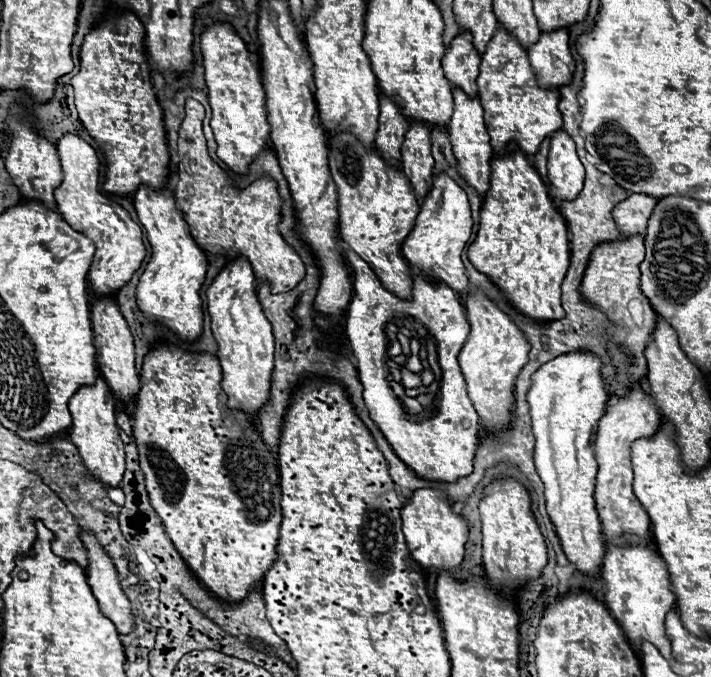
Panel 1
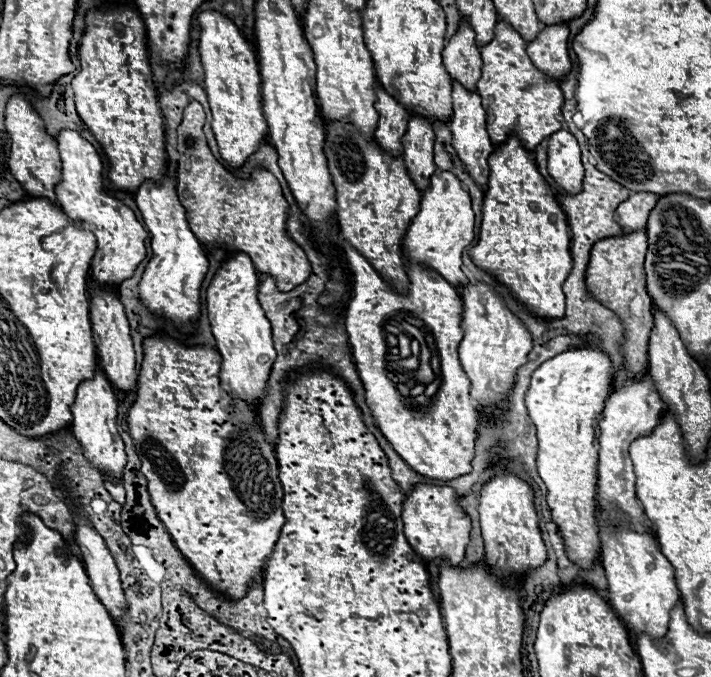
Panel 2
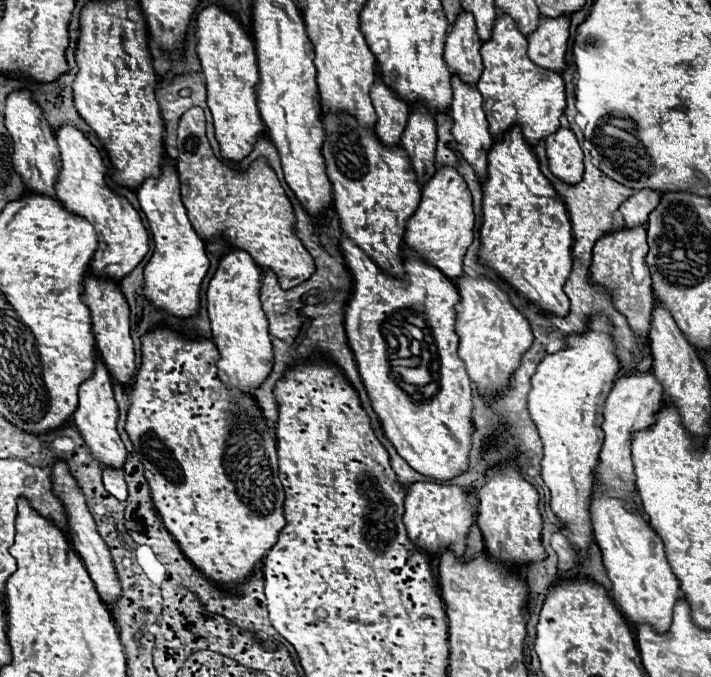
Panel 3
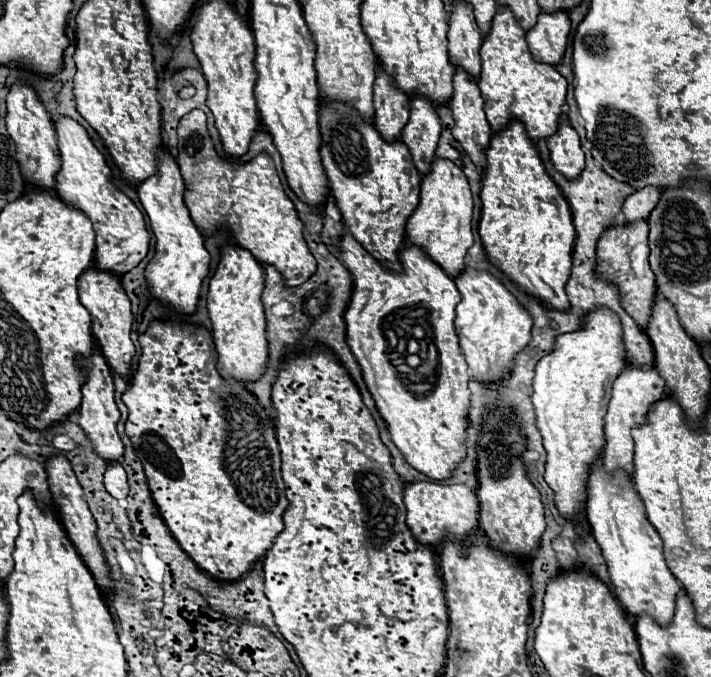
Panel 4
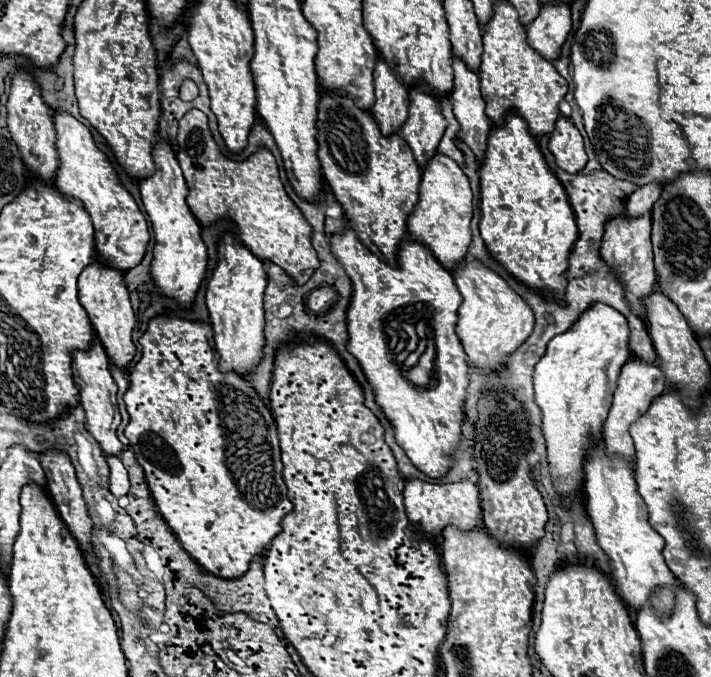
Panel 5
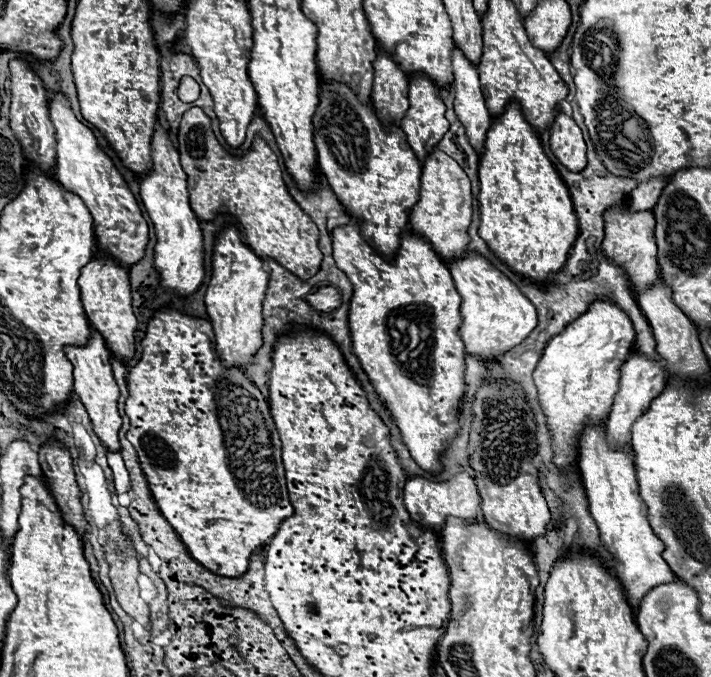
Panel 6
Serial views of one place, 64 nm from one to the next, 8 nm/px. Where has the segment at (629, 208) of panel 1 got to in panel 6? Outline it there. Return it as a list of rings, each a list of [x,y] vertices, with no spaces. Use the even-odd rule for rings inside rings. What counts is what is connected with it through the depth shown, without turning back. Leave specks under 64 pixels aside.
[[[652,178],[648,182],[640,182],[636,190],[630,192],[630,204],[628,208],[632,212],[644,212],[644,210],[652,210],[662,194],[662,186],[666,186],[666,178]]]

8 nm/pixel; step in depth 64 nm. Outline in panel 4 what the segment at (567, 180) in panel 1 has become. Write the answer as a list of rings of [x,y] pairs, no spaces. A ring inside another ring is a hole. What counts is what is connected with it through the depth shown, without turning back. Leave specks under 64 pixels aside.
[[[560,124],[558,132],[548,138],[548,150],[554,168],[562,176],[566,176],[568,180],[578,178],[584,166],[584,152],[580,148],[580,138],[572,126]]]

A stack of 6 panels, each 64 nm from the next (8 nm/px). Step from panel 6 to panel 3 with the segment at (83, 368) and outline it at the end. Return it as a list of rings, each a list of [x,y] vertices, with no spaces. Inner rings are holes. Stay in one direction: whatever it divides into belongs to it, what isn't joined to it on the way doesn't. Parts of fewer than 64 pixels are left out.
[[[98,360],[94,376],[88,378],[86,382],[82,382],[82,386],[78,390],[78,408],[74,410],[74,426],[80,432],[80,436],[84,438],[86,446],[90,448],[90,454],[104,468],[122,468],[126,462],[126,448],[116,432],[116,422],[118,422],[118,404],[114,400],[112,380],[110,380],[106,366],[102,366],[102,362]]]

